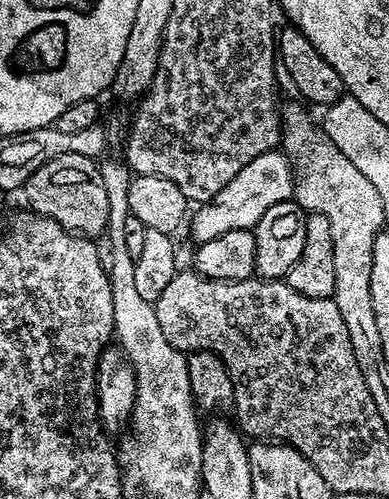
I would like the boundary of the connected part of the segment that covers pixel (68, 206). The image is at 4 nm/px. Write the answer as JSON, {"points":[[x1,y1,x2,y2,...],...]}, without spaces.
{"points":[[70,152,68,155,58,155,44,163,29,176,22,188,28,205,27,208,42,217,50,218,60,223,66,230,91,239,101,236,106,230,109,219,109,199,104,186,102,170,99,164,88,156,76,155]]}

